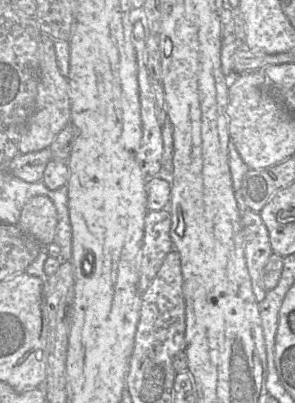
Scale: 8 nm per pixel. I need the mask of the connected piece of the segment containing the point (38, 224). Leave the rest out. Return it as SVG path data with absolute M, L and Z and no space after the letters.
M44 195L31 198L23 206L17 225L40 245L52 243L57 226L57 211L53 202Z

